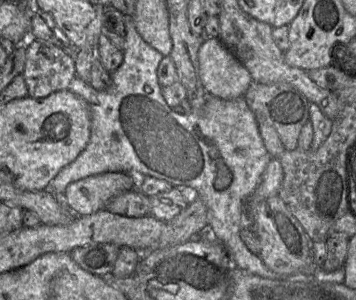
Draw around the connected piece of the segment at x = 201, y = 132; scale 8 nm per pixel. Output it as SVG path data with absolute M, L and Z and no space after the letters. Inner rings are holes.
M124 16L124 24L126 36L125 36L125 47L123 49L123 62L117 70L110 73L111 76L110 86L104 91L98 91L94 89L89 83L75 76L67 88L67 90L69 90L76 96L84 99L88 103L91 117L90 139L87 146L81 152L81 154L72 163L61 169L61 171L56 175L56 177L50 181L50 183L47 185L44 191L47 191L55 196L56 194L64 193L67 186L70 183L103 173L126 173L133 176L150 176L156 179L166 181L173 187L185 187L185 186L191 187L198 192L198 199L203 201L203 203L207 207L208 227L206 229L210 229L210 231L212 232L212 234L210 232L207 232L206 234L200 236L213 236L214 239L219 241L227 250L233 267L240 268L242 270L248 271L249 273L258 275L260 277L269 279L281 279L282 277L280 275L270 270L264 264L259 255L252 253L247 248L247 246L240 237L241 229L244 226L248 226L248 213L246 211L246 202L253 193L253 191L256 189L256 187L262 181L262 176L266 170L266 167L268 163L272 160L272 157L266 150L263 139L261 137L256 117L250 110L244 97L239 97L232 100L224 100L212 96L206 92L206 101L201 108L191 109L189 113L187 112L182 114L176 113L171 107L167 105L166 101L164 100L161 90L162 86L159 84L157 79L157 68L164 56L143 40L143 38L138 33L135 27L135 23L133 22L133 19L131 17Z

